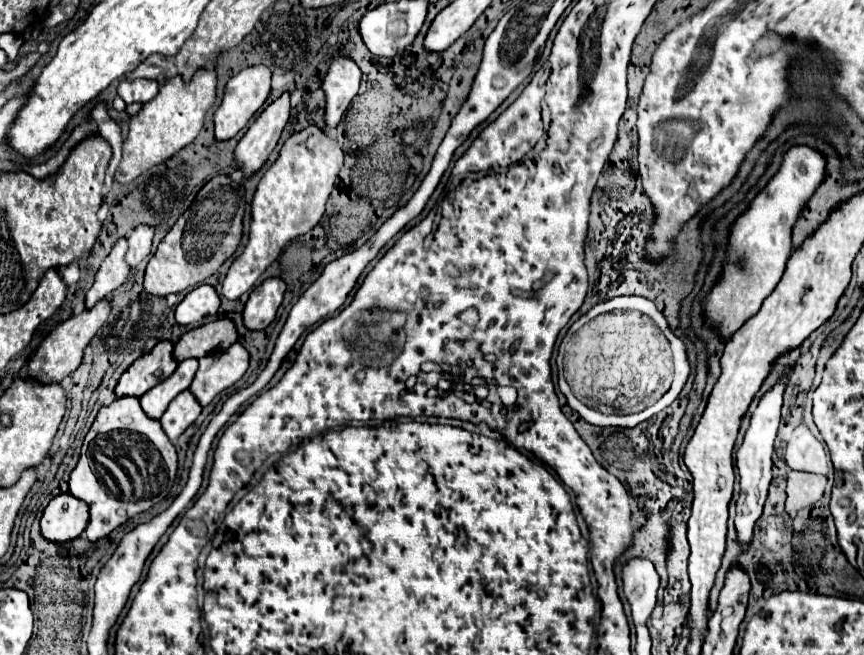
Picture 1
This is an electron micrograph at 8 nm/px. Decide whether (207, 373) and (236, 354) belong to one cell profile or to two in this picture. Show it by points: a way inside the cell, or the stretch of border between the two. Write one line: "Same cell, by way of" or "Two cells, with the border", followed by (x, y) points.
Same cell, by way of (221, 363)

